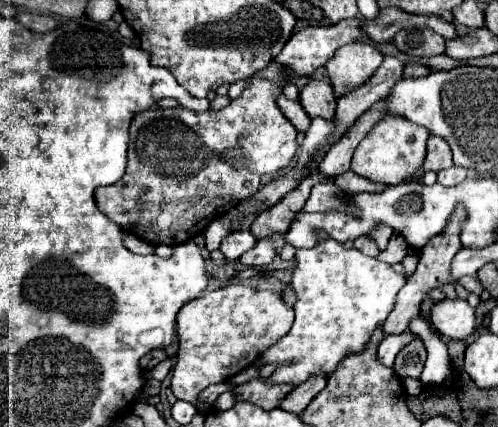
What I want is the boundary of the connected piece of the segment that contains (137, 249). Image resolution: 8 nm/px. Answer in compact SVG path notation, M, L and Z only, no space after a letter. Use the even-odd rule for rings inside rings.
M123 233L123 244L126 248L136 254L146 255L154 252L154 246L146 243L144 239L131 235L130 233Z

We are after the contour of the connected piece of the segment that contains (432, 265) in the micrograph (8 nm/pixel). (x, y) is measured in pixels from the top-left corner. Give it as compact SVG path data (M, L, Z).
M456 205L452 217L450 217L450 223L446 225L446 229L442 233L438 233L436 237L432 237L428 241L428 245L424 245L422 249L422 255L420 255L420 263L417 265L416 273L406 281L406 285L400 289L398 293L398 303L394 307L394 311L388 315L388 319L384 321L382 325L382 331L384 335L398 335L398 333L404 333L408 329L408 323L412 317L418 315L418 309L420 309L420 303L426 295L426 291L442 285L442 283L452 283L452 275L450 275L450 263L454 259L454 255L462 249L462 243L460 243L460 227L466 219L466 209L462 205Z

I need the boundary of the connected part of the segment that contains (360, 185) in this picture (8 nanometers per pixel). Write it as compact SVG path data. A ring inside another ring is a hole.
M351 169L336 177L334 182L343 192L349 195L362 193L362 191L374 193L374 191L384 189L384 185L372 183L372 181L368 181L368 179L360 177L360 175L356 175Z

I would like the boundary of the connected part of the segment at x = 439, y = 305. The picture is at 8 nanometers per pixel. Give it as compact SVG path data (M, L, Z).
M458 295L436 301L430 309L430 321L438 329L438 333L448 339L472 341L476 337L474 309L466 299Z

